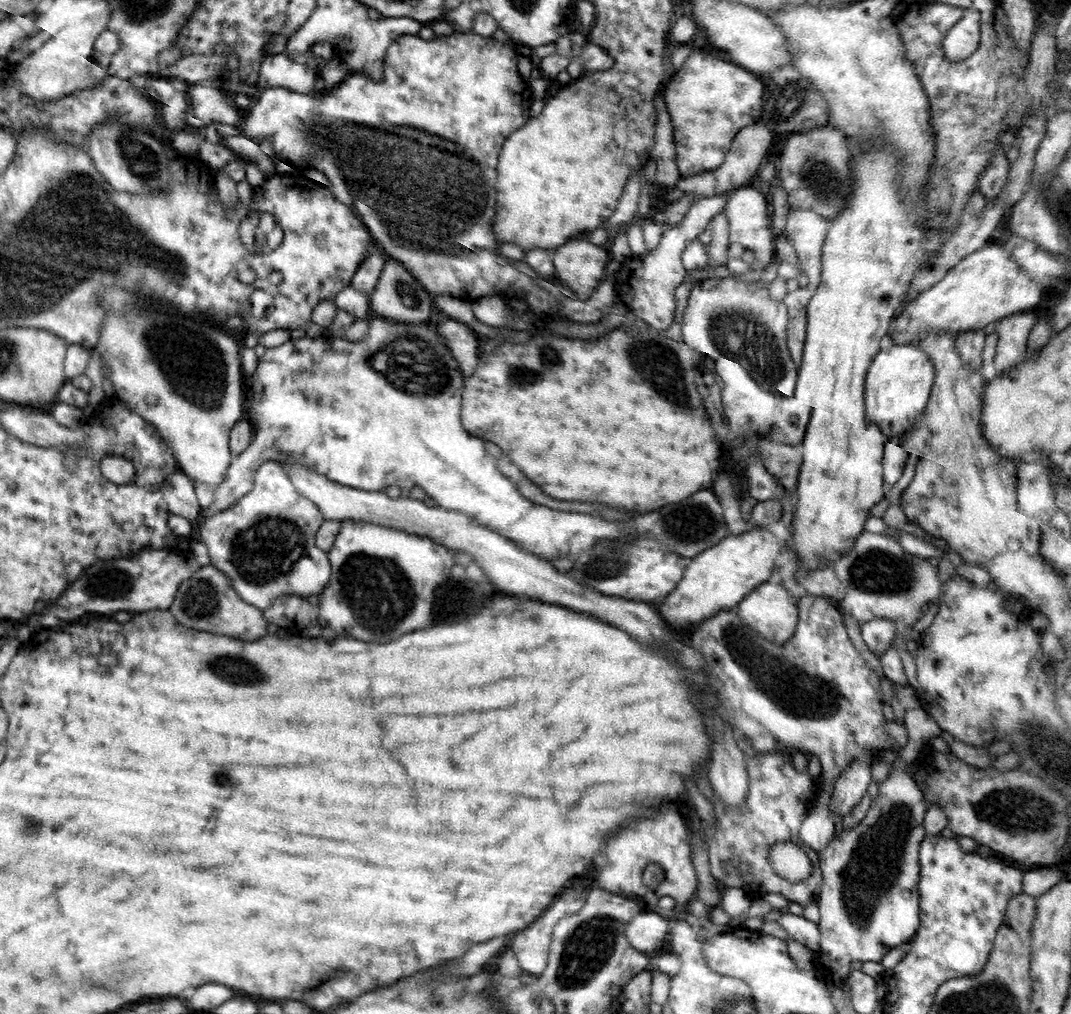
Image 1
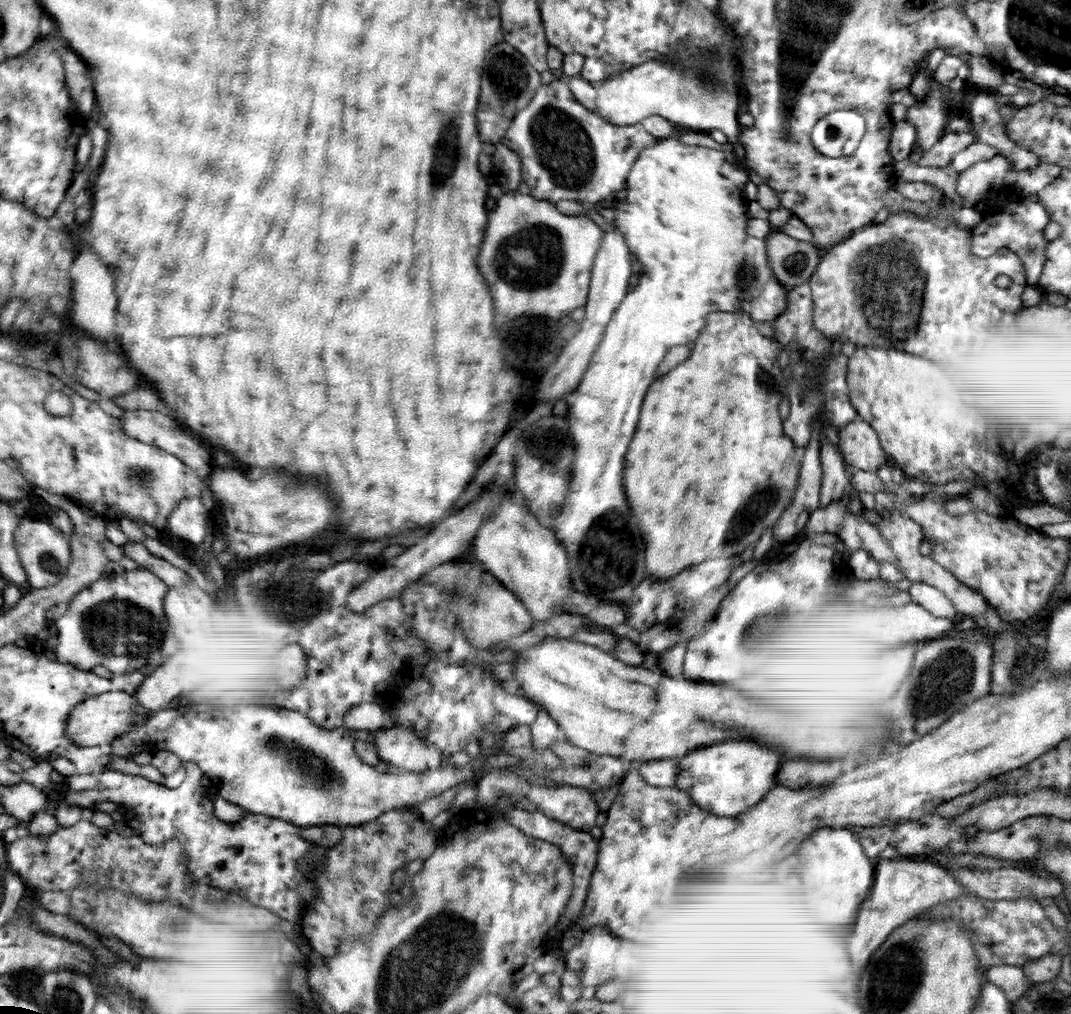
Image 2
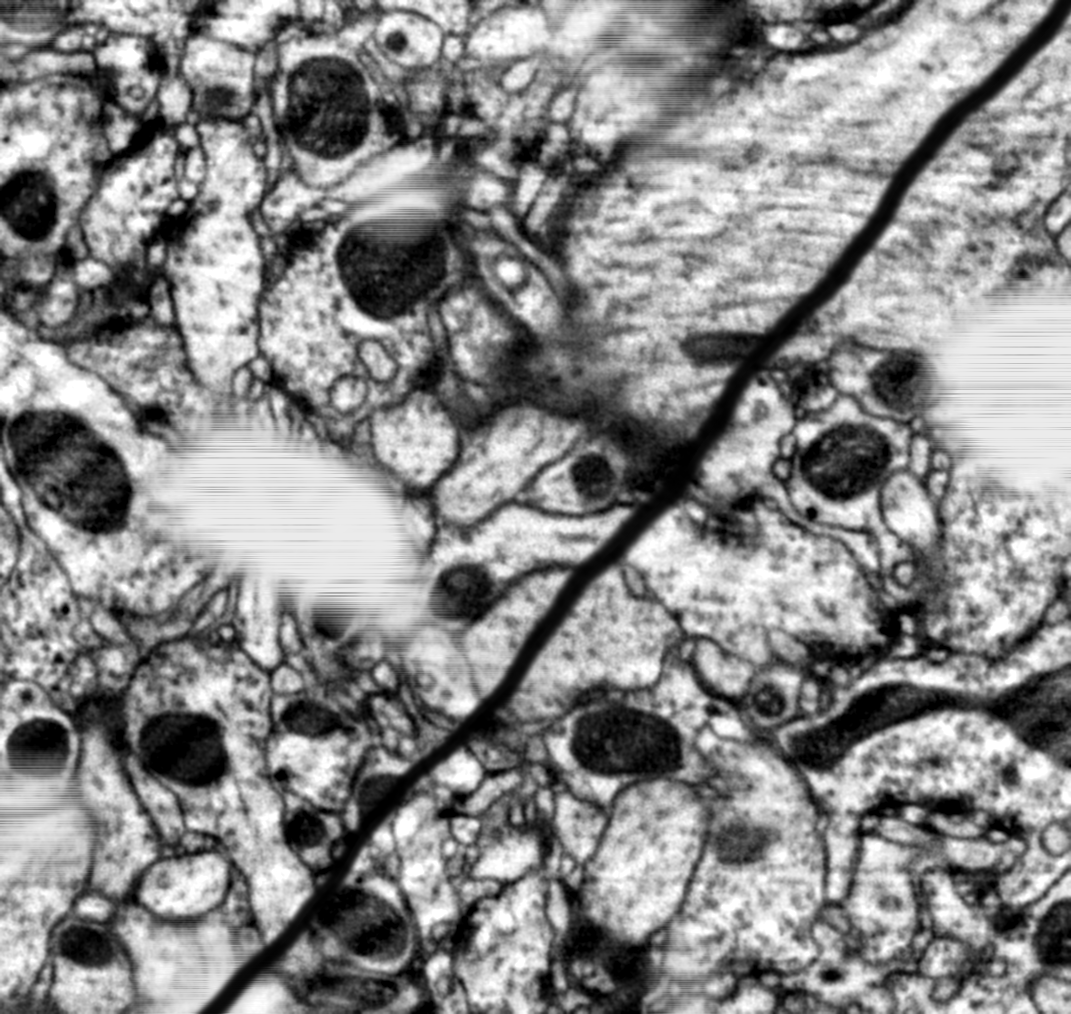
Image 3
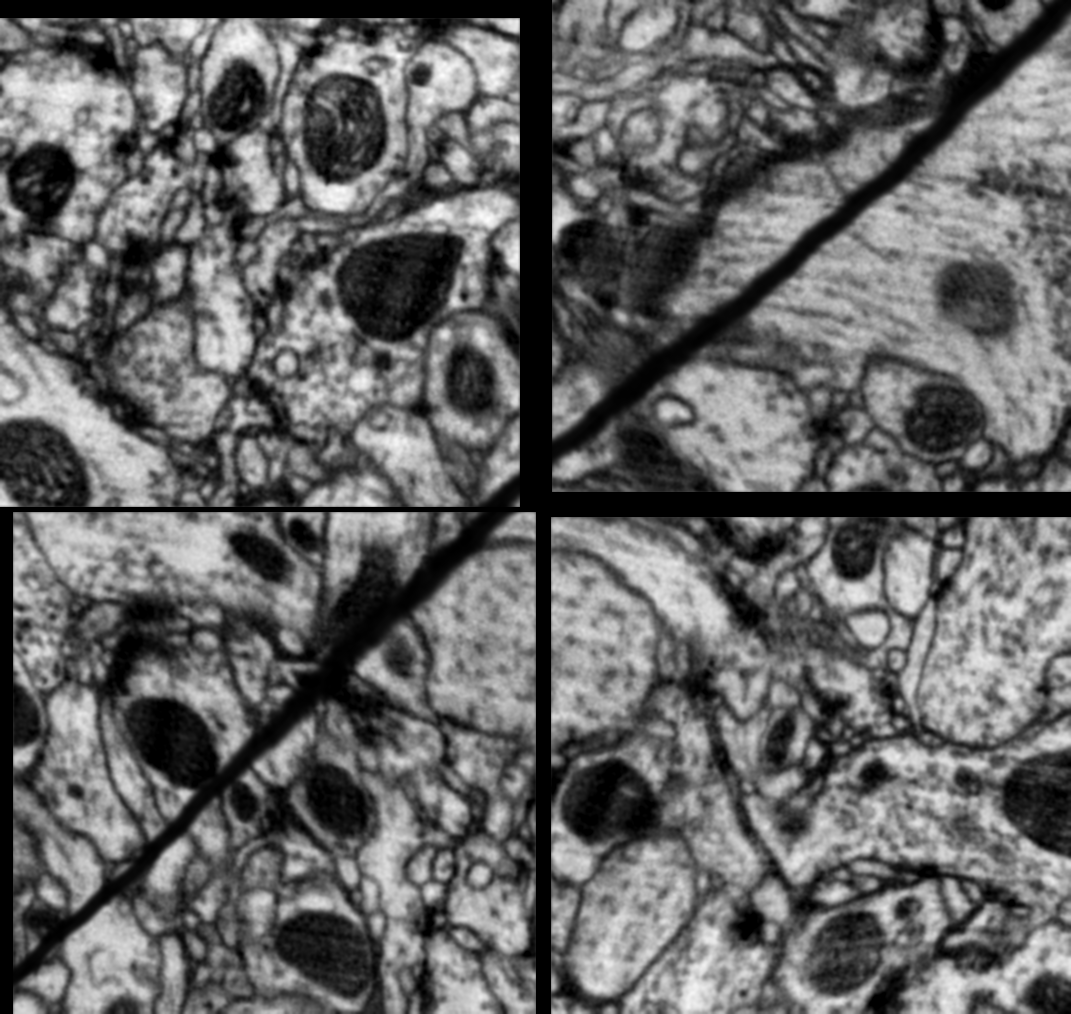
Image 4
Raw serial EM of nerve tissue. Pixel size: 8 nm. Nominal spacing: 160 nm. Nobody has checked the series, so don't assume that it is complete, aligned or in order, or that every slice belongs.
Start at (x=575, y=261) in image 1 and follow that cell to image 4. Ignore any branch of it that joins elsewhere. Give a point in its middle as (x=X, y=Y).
(x=555, y=920)

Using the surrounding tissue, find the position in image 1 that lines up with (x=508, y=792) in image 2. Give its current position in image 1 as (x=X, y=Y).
(x=897, y=643)

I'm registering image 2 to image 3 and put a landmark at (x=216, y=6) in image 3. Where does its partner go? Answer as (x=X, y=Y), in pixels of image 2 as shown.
(x=15, y=720)

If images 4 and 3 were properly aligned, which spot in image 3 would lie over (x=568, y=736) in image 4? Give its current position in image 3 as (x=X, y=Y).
(x=559, y=680)

